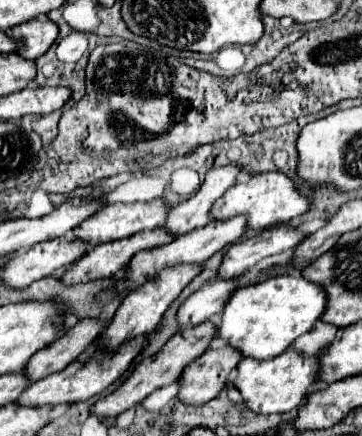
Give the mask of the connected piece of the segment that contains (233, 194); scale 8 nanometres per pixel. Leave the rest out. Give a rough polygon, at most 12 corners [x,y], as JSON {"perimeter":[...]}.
{"perimeter":[[282,173],[240,179],[210,209],[262,231],[308,211]]}

